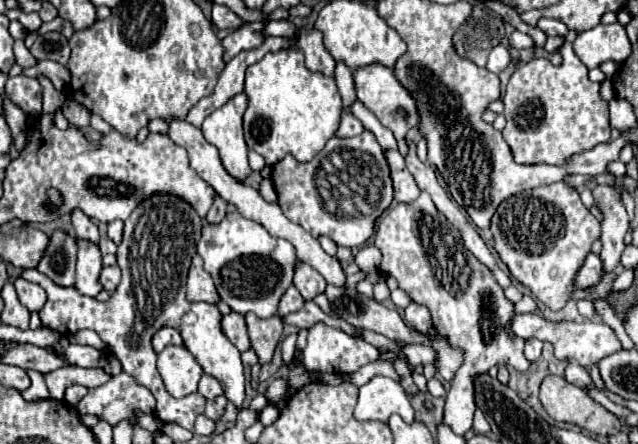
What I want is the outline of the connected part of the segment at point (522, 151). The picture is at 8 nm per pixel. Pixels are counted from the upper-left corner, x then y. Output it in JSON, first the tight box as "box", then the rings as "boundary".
{"box":[503,40,609,164],"boundary":[[[564,40],[560,53],[563,57],[561,66],[553,66],[547,58],[533,58],[527,64],[519,66],[507,84],[503,96],[503,114],[507,120],[503,128],[503,138],[509,144],[513,160],[517,164],[565,164],[569,156],[609,142],[609,102],[601,98],[601,84],[587,78],[587,66],[575,56],[572,43]]]}

